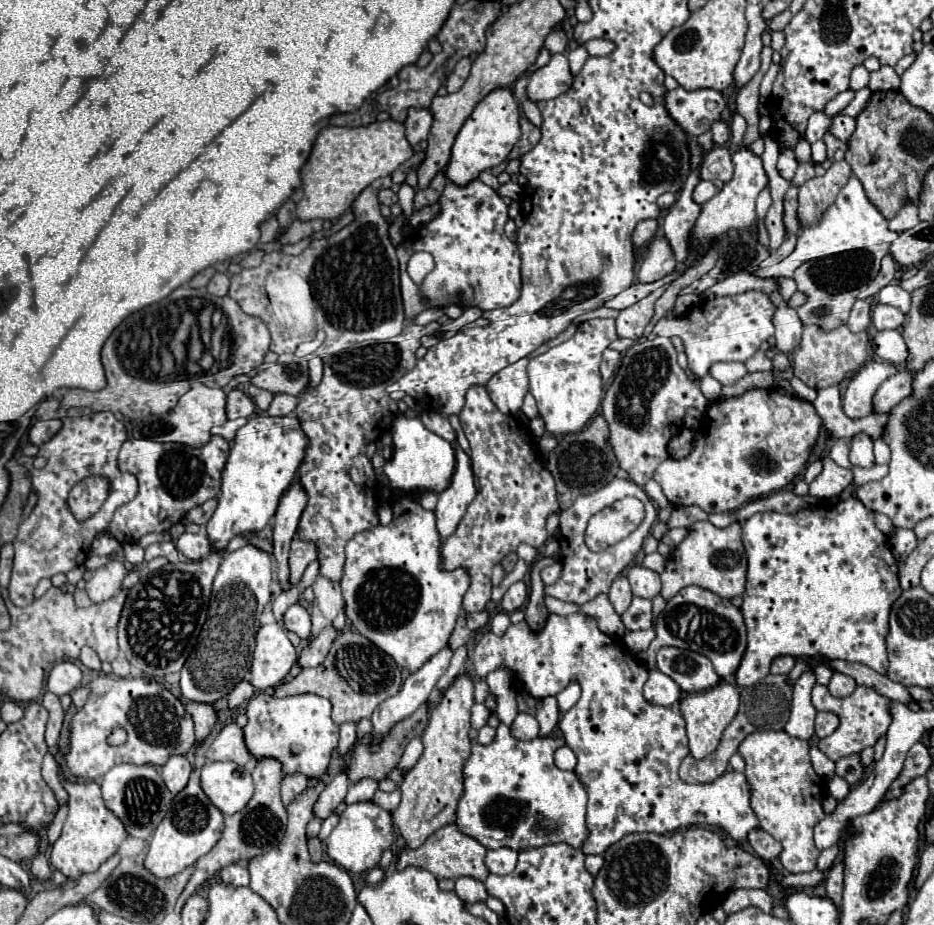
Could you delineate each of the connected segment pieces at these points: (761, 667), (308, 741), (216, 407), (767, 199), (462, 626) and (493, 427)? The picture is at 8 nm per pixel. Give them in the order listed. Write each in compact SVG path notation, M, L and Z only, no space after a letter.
M853 495L831 507L811 507L811 509L801 509L797 513L783 513L783 515L775 513L775 511L763 511L763 513L751 515L743 523L743 545L745 545L747 561L749 561L747 587L743 591L743 605L741 605L741 615L745 619L745 627L747 627L747 649L735 671L737 687L749 687L749 685L757 683L759 679L763 679L769 673L771 661L781 655L791 655L791 657L821 655L825 659L847 659L847 661L863 663L863 665L875 669L877 673L887 671L889 661L887 661L887 651L885 651L885 635L889 633L889 611L891 611L891 605L901 595L901 587L899 587L899 577L897 577L897 573L899 573L897 559L891 553L889 539L877 529L875 521L873 521L873 511L869 511Z
M259 693L247 703L249 723L245 725L245 743L253 757L273 757L283 763L287 773L303 773L311 779L325 775L329 759L339 741L339 727L331 721L331 703L325 697L305 693L293 697L275 697Z
M193 383L193 387L179 399L179 403L163 413L163 415L149 415L133 429L135 439L157 439L157 441L173 441L183 443L189 447L203 447L211 439L211 427L223 425L225 417L225 393L223 389L211 389L203 383Z
M769 187L757 197L757 217L759 219L765 219L765 215L767 215L767 209L771 207L771 195L769 195Z
M459 617L459 619L457 619L457 625L455 625L453 633L451 633L451 639L449 639L449 647L451 647L451 649L457 649L457 647L461 647L461 645L467 645L467 643L471 641L471 635L473 635L473 633L467 629L465 619Z
M471 387L467 391L467 401L463 411L459 413L461 427L467 435L469 447L471 447L471 461L473 461L473 473L479 479L481 491L467 507L461 523L457 525L455 533L445 539L443 543L443 569L455 569L465 567L471 575L471 585L463 597L463 609L467 613L483 611L485 603L491 599L491 571L507 553L515 553L519 543L527 543L533 547L545 545L545 521L553 513L553 503L557 503L555 483L553 475L549 475L549 469L541 461L541 453L535 445L535 435L527 425L519 425L517 419L511 415L503 415L493 401L489 399L489 393L485 387Z

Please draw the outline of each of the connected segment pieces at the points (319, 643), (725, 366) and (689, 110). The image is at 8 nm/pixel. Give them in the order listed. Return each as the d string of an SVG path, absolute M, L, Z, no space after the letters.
M327 627L317 637L313 637L299 653L299 667L301 669L317 667L325 659L325 655L329 653L329 647L335 637L337 637L337 631L333 627Z
M715 363L711 367L711 375L721 383L721 385L733 385L741 377L747 375L747 369L743 363Z
M677 87L675 91L667 93L665 99L669 115L691 135L697 137L705 133L711 125L711 121L721 117L721 111L725 109L725 99L715 89L697 89L687 91L683 87Z

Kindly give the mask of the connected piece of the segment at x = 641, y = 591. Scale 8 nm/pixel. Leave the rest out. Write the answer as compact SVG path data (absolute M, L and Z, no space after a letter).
M633 565L627 573L627 579L631 583L631 589L633 589L633 595L637 597L655 597L659 595L661 591L661 581L659 581L659 575L643 565Z

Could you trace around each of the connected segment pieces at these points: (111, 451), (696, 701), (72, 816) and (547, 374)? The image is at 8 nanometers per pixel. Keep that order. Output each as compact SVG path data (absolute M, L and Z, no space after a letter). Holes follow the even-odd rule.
M93 413L89 417L63 419L61 431L49 443L39 447L39 455L47 459L43 469L35 469L31 457L19 457L19 463L31 471L33 489L37 491L39 501L31 515L19 525L19 533L13 541L15 561L9 583L9 597L17 607L25 607L33 601L33 591L39 579L81 567L89 555L89 547L95 535L107 529L115 509L137 495L137 479L131 473L121 473L117 469L117 455L125 439L125 425L115 419L113 413ZM91 475L101 475L111 481L111 495L105 501L105 517L77 521L67 505L67 495L75 483Z
M725 681L717 683L715 687L709 687L707 691L691 693L679 701L679 709L685 719L685 727L687 727L689 751L695 759L705 759L707 755L711 755L717 749L725 727L731 723L731 719L737 713L737 707L739 707L739 689Z
M63 781L63 787L67 789L71 797L69 815L65 819L63 831L59 839L51 847L51 865L65 873L67 879L79 879L85 873L93 873L99 869L103 861L107 861L111 855L117 853L117 847L127 837L127 831L123 823L105 807L101 799L101 787L93 781Z
M589 319L579 325L575 335L561 345L529 359L529 391L537 401L545 429L551 435L565 435L581 431L585 423L597 413L603 399L603 383L599 375L599 363L603 351L617 339L613 319Z

